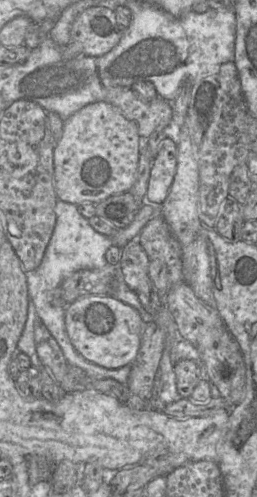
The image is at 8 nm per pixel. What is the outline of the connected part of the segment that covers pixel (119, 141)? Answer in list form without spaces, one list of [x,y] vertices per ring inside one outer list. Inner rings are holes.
[[[98,101],[84,106],[64,121],[63,135],[54,147],[54,188],[61,201],[97,204],[106,198],[129,192],[133,187],[139,163],[139,138],[135,124],[112,104]]]

